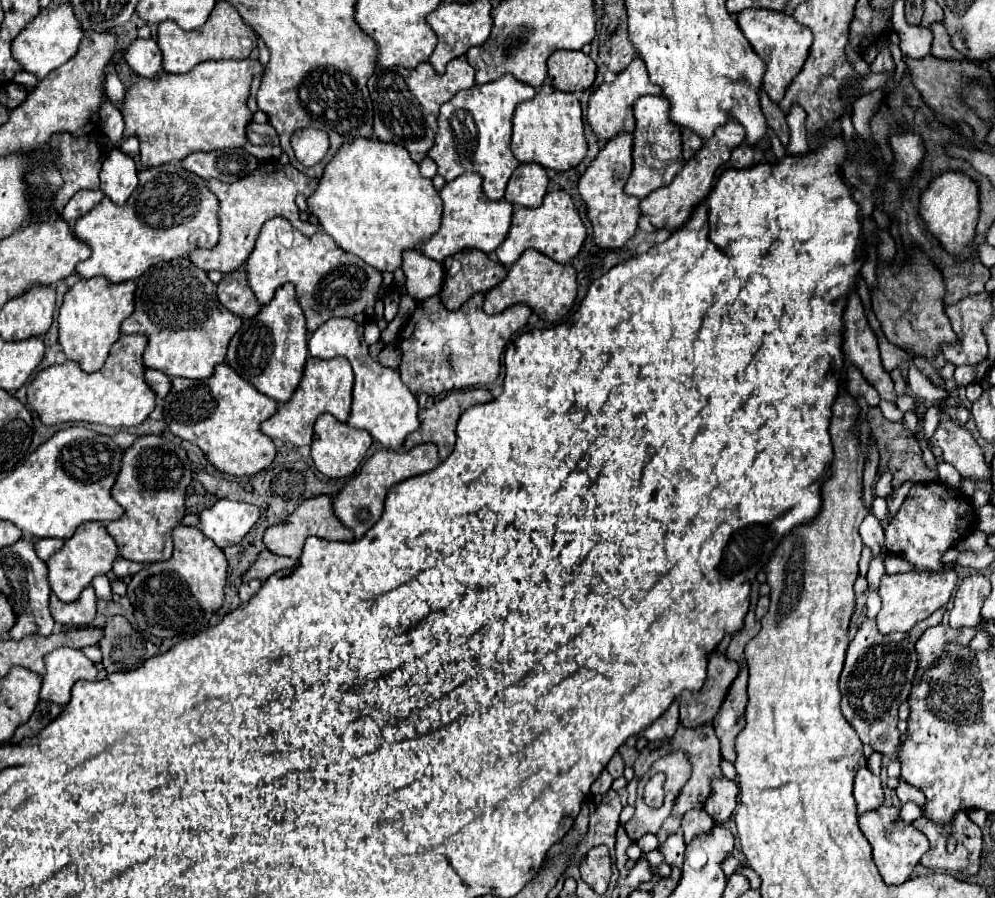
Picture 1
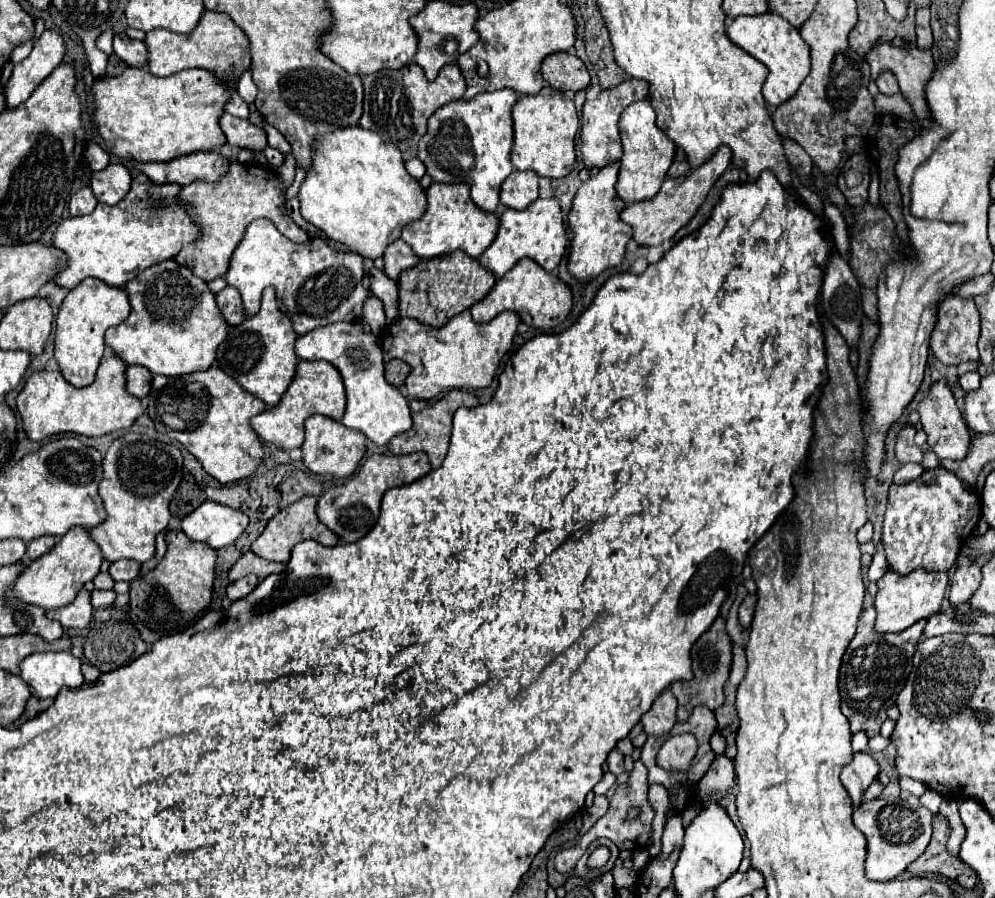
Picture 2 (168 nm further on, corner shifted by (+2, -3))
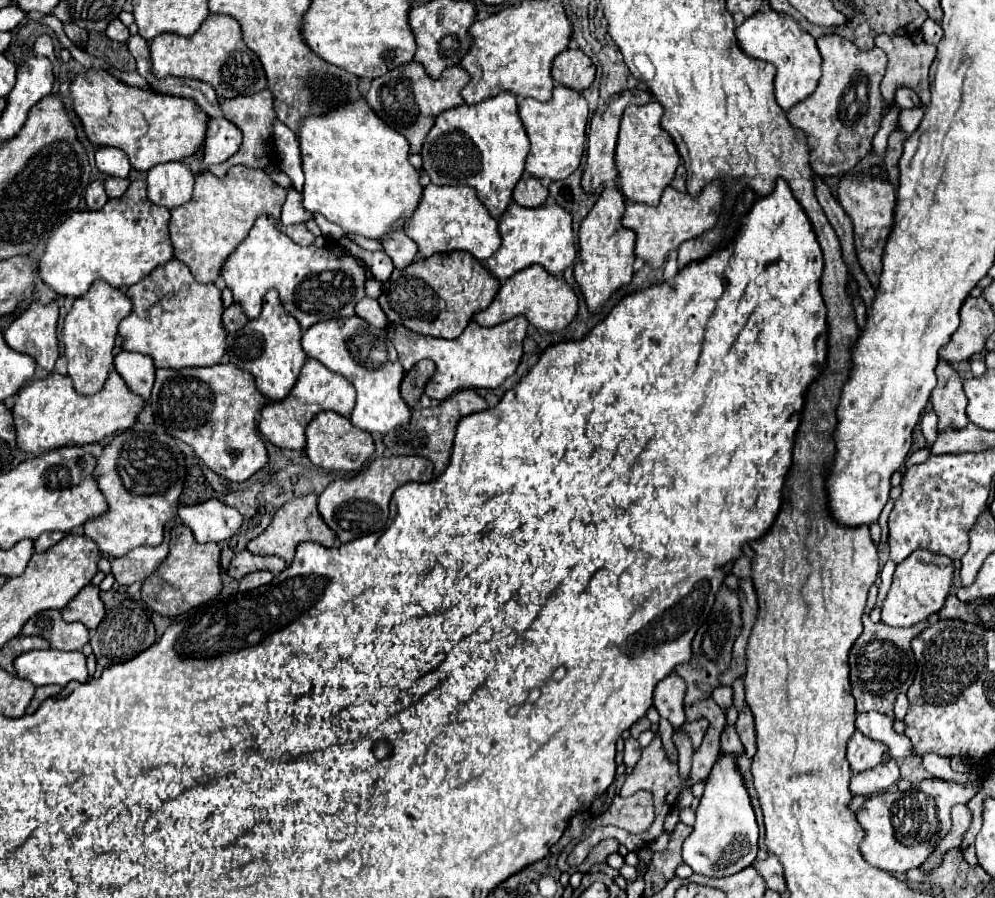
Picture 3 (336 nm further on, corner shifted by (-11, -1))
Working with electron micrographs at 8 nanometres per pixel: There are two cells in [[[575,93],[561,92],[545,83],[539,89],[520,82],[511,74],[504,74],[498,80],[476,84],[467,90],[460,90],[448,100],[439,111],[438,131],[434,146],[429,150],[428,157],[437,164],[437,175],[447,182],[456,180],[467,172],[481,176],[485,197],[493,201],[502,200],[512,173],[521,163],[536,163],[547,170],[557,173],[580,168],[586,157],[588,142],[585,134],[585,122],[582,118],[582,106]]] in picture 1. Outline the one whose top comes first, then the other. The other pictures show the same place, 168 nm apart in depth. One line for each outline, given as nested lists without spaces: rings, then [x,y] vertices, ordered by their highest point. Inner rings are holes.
[[[511,74],[457,92],[440,108],[436,141],[428,152],[428,157],[437,164],[437,175],[447,183],[467,172],[480,174],[485,197],[502,200],[512,173],[521,164],[511,150],[513,114],[518,104],[532,100],[536,94],[534,86],[516,80]]]
[[[551,82],[540,86],[532,100],[518,104],[513,114],[511,136],[511,150],[518,162],[536,163],[557,173],[580,168],[588,151],[584,136],[586,120],[582,118],[580,105],[575,93],[561,92]]]

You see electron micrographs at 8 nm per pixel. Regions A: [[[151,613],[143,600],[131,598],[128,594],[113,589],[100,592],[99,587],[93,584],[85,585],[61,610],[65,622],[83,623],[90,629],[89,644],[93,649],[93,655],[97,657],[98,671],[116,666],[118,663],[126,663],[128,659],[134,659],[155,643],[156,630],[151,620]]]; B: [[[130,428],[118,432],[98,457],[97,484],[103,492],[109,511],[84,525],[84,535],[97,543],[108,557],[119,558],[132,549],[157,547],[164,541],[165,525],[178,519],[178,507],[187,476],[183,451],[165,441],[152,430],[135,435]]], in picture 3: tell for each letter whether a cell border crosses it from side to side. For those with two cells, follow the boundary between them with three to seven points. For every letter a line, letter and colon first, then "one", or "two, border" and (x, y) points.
A: two, border (100, 592), (99, 598), (103, 604), (104, 614), (92, 631)
B: one

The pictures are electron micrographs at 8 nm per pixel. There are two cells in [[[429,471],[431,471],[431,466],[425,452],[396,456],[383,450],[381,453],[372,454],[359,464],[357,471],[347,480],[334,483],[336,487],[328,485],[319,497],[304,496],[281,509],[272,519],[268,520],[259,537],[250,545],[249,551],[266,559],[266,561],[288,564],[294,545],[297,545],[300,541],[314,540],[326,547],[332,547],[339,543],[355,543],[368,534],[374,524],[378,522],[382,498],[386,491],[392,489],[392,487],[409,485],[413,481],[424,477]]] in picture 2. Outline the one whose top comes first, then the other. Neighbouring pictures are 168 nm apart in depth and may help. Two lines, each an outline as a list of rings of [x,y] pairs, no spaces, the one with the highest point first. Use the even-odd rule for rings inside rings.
[[[383,450],[366,457],[357,471],[347,480],[336,482],[336,487],[326,486],[319,495],[316,516],[319,521],[334,532],[341,544],[355,543],[368,534],[378,522],[384,493],[392,487],[406,486],[424,477],[431,471],[425,452],[393,455]]]
[[[304,496],[281,509],[272,519],[268,520],[259,537],[250,545],[249,551],[266,559],[266,561],[288,564],[294,545],[297,545],[300,541],[314,540],[326,547],[339,544],[336,534],[322,524],[316,516],[318,498],[316,496]]]

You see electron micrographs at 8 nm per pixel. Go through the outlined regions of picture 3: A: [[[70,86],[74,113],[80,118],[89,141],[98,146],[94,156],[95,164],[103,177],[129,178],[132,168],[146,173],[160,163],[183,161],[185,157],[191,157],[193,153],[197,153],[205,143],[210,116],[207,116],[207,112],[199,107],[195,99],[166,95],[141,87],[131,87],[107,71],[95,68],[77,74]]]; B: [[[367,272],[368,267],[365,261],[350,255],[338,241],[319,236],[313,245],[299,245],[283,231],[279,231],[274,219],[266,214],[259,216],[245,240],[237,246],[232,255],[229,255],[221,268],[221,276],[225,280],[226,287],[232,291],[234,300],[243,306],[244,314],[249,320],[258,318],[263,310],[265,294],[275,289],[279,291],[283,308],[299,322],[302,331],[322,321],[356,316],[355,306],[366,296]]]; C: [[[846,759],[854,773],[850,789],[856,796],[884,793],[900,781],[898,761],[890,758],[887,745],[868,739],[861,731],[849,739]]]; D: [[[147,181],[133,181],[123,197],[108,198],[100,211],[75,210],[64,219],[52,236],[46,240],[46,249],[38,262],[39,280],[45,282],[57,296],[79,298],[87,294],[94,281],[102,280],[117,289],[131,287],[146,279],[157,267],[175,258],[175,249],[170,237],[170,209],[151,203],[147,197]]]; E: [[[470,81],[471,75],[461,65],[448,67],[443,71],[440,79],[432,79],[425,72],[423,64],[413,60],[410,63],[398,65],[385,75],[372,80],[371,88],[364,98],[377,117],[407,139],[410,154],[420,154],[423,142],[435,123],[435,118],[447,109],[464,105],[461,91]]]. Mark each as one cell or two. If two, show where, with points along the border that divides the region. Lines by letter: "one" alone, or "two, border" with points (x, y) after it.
A: two, border (98, 146), (110, 145), (121, 149), (126, 154), (128, 163), (132, 167)
B: one
C: two, border (889, 758), (872, 768), (854, 774)
D: one
E: one

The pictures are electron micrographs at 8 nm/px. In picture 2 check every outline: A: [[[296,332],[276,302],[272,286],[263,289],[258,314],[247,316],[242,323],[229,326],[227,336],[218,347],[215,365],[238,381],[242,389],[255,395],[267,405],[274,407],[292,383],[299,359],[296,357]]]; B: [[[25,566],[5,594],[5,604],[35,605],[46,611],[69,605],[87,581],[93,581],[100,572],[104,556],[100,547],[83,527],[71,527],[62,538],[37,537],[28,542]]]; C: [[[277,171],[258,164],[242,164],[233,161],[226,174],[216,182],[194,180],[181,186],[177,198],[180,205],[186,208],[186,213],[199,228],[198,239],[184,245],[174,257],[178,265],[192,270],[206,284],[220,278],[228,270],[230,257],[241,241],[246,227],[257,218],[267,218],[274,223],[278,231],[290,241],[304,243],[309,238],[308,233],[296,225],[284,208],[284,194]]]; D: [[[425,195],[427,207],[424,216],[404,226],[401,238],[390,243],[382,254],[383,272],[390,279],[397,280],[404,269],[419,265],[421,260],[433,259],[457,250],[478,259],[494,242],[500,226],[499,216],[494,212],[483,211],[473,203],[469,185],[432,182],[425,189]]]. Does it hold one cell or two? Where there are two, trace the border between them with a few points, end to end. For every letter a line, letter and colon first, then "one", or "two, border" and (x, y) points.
A: one
B: two, border (57, 538), (53, 546), (46, 552), (36, 558), (26, 560)
C: one
D: two, border (400, 238), (410, 248), (421, 259)

